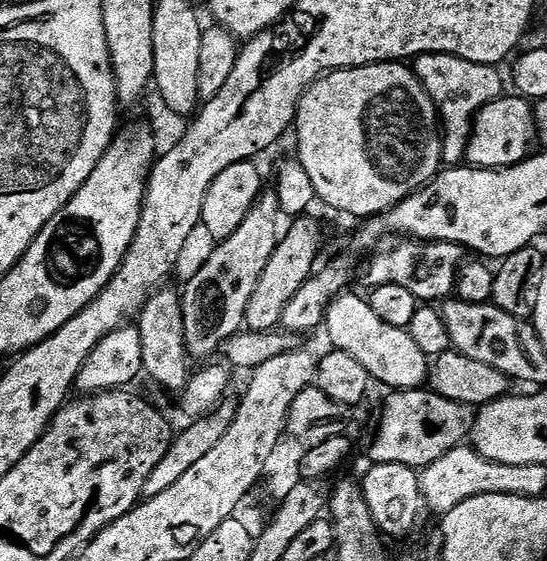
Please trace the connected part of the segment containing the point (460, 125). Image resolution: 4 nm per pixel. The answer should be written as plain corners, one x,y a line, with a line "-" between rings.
421,54
415,59
414,69
418,80
426,88
430,100
434,100
436,113
442,123
444,162
455,168
467,159
472,140
472,125
476,113
486,104
505,93
506,78
497,67
474,64
453,54

